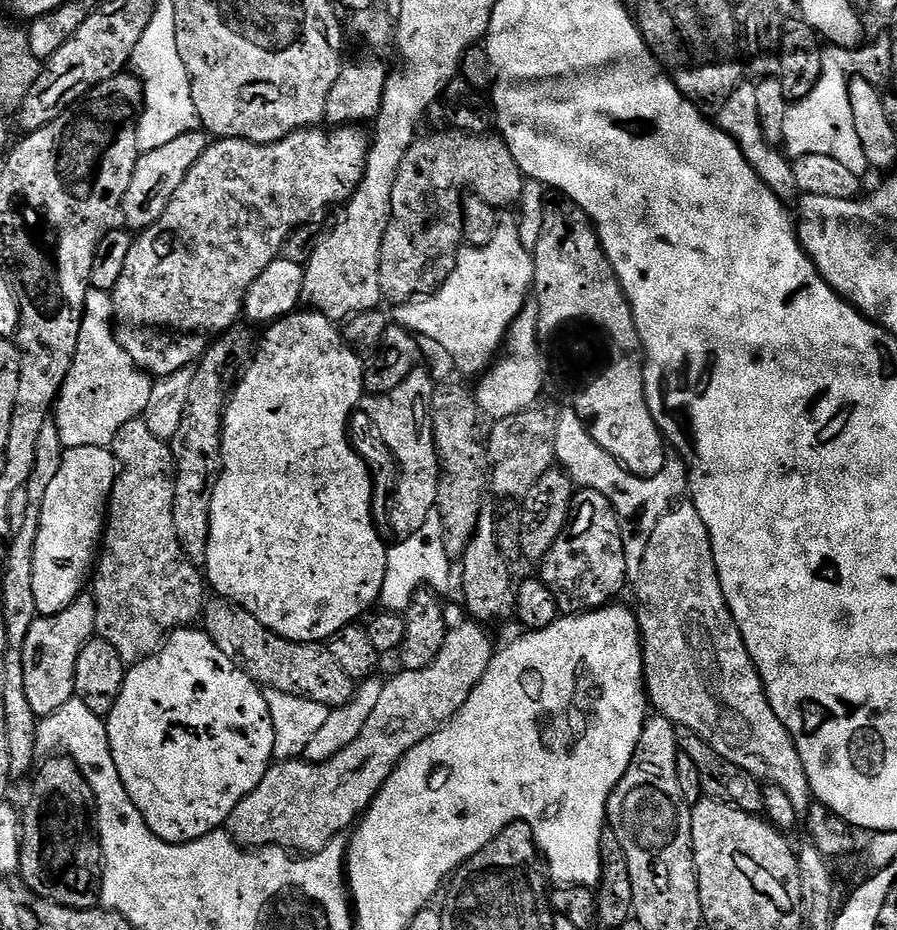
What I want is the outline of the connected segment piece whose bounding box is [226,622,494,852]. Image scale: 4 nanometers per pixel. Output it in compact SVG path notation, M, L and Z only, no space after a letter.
M467 623L458 625L453 632L451 629L445 635L438 654L422 670L400 670L392 681L389 679L385 683L382 694L379 695L378 702L374 702L374 710L366 718L362 730L352 742L344 745L342 751L320 763L309 762L303 758L284 758L276 762L280 764L273 763L265 771L254 791L244 796L238 806L232 808L232 813L226 821L228 835L245 849L272 845L285 850L293 848L296 852L320 852L331 842L332 836L338 835L343 828L351 829L379 792L389 771L395 768L396 763L415 744L438 732L443 724L452 719L488 669L494 655L494 647L492 648L491 642L488 641L487 634L480 629L483 627L479 623Z

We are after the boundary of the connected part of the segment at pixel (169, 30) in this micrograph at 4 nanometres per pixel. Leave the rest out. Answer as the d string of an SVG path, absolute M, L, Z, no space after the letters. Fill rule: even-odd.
M153 11L144 37L136 44L134 64L135 60L136 68L140 71L145 86L148 87L148 109L145 110L144 117L141 118L140 125L136 128L136 140L141 144L141 149L147 150L162 146L189 131L191 124L188 123L193 123L194 120L191 107L186 106L186 96L181 85L179 88L175 78L172 77L174 29L172 17L167 11Z

